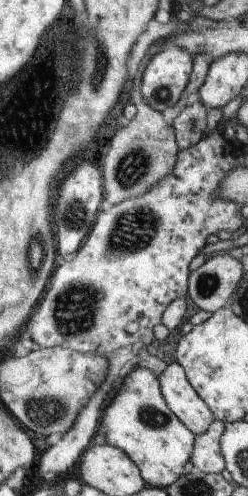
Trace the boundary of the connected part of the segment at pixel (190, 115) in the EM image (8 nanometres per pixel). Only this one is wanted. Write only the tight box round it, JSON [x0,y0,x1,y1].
[172,102,208,150]

